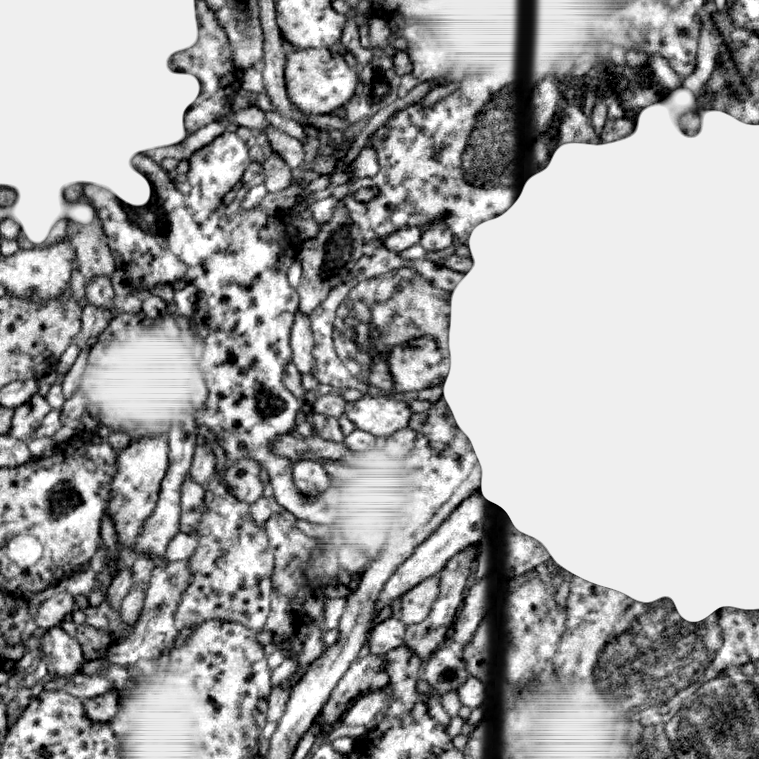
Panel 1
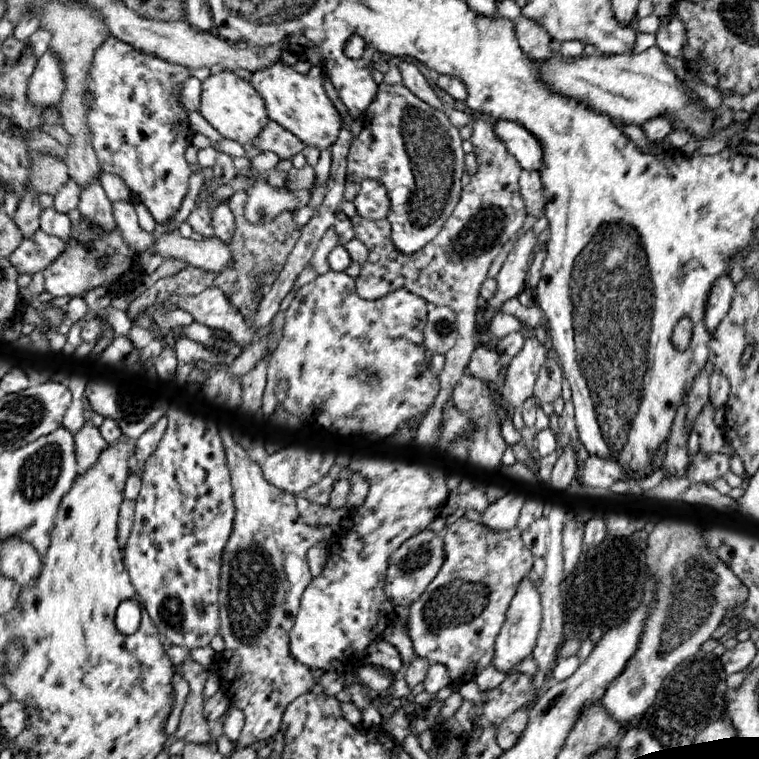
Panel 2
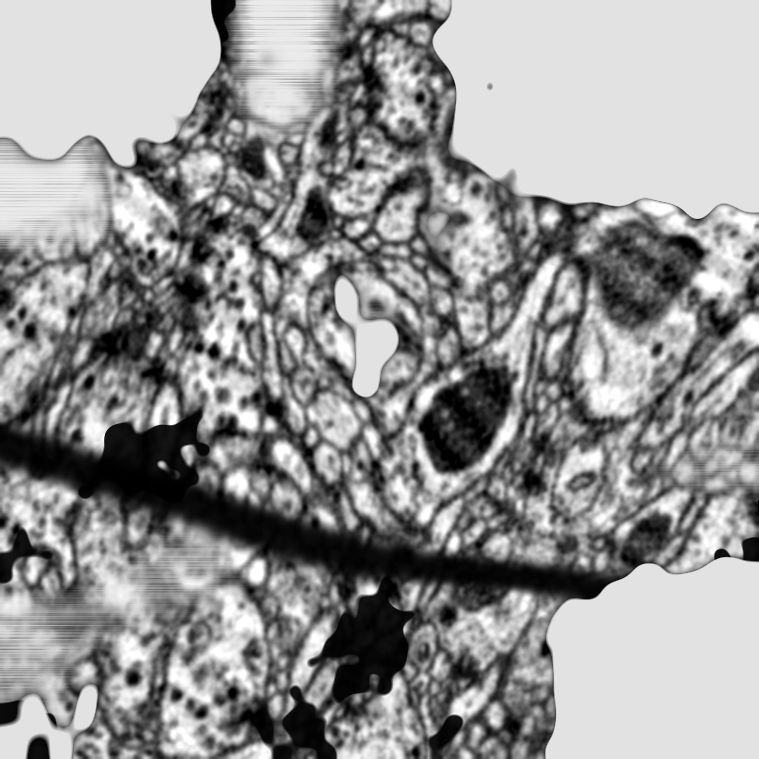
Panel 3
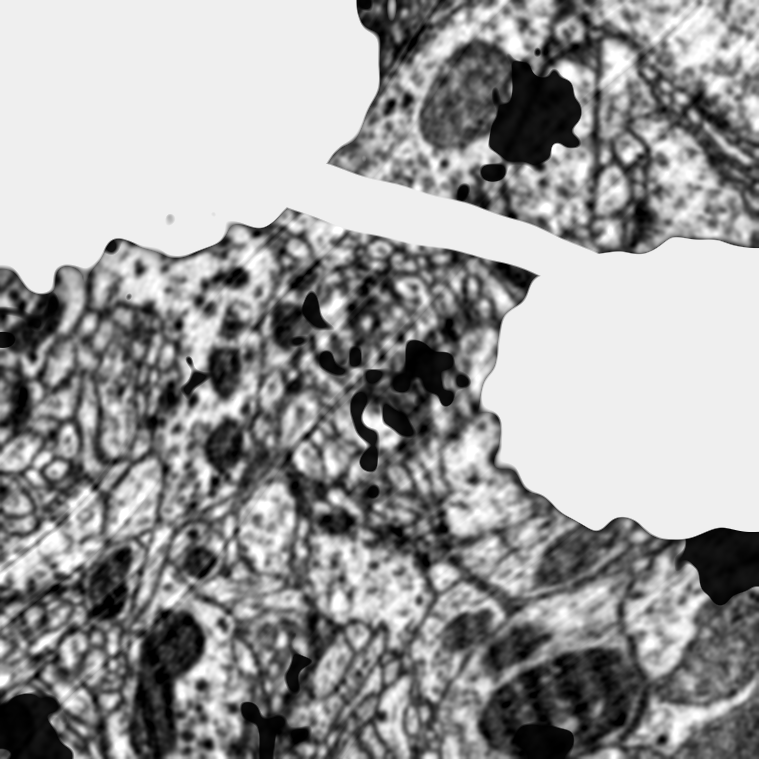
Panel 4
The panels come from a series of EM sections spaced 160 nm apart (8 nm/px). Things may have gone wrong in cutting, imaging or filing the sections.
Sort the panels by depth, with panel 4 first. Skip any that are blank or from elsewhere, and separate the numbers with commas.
4, 1, 3, 2

